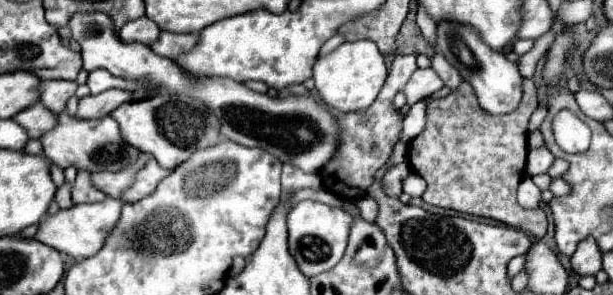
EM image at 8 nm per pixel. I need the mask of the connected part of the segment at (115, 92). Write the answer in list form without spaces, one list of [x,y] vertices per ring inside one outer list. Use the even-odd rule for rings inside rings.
[[[109,89],[105,93],[89,95],[89,97],[81,99],[75,117],[79,117],[79,119],[99,119],[99,117],[107,117],[119,105],[129,103],[129,101],[131,101],[131,93],[119,91],[119,89]]]

